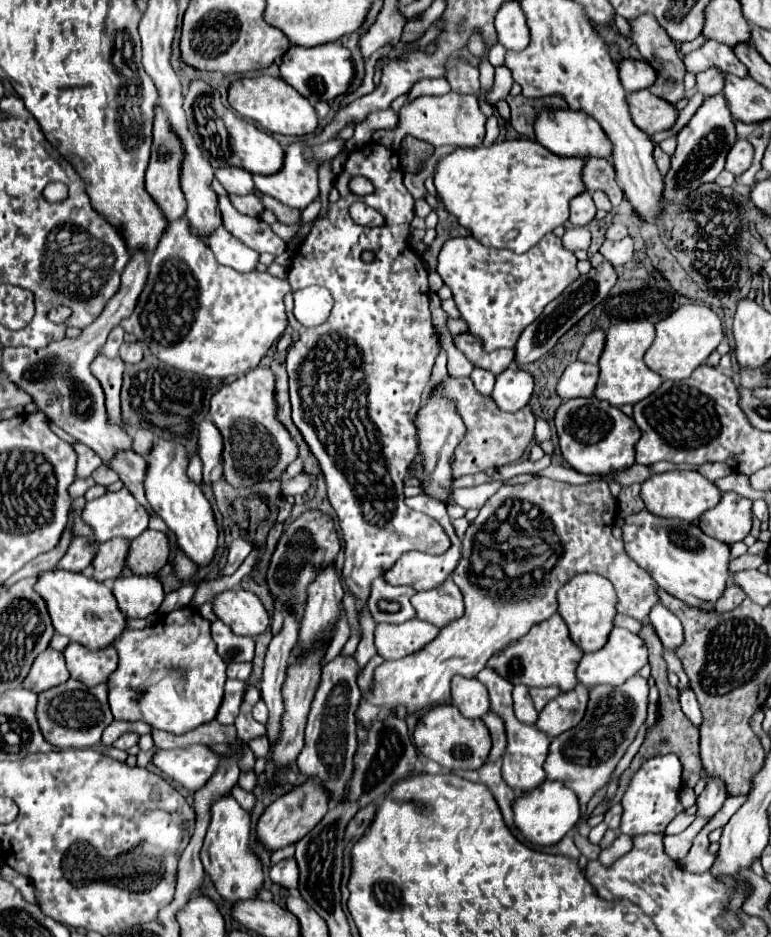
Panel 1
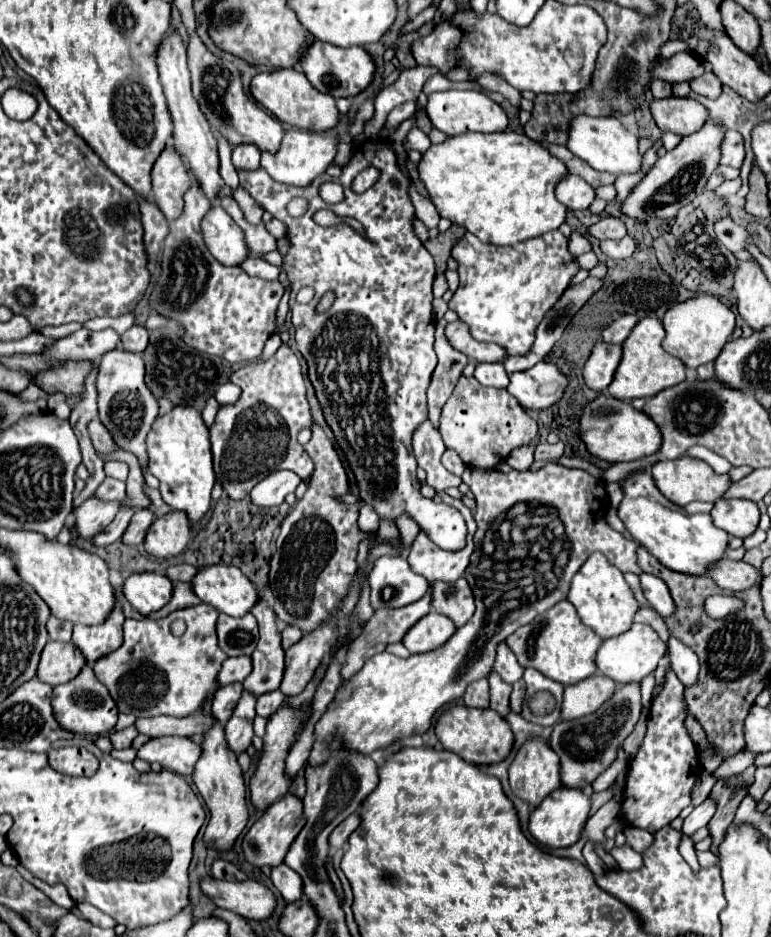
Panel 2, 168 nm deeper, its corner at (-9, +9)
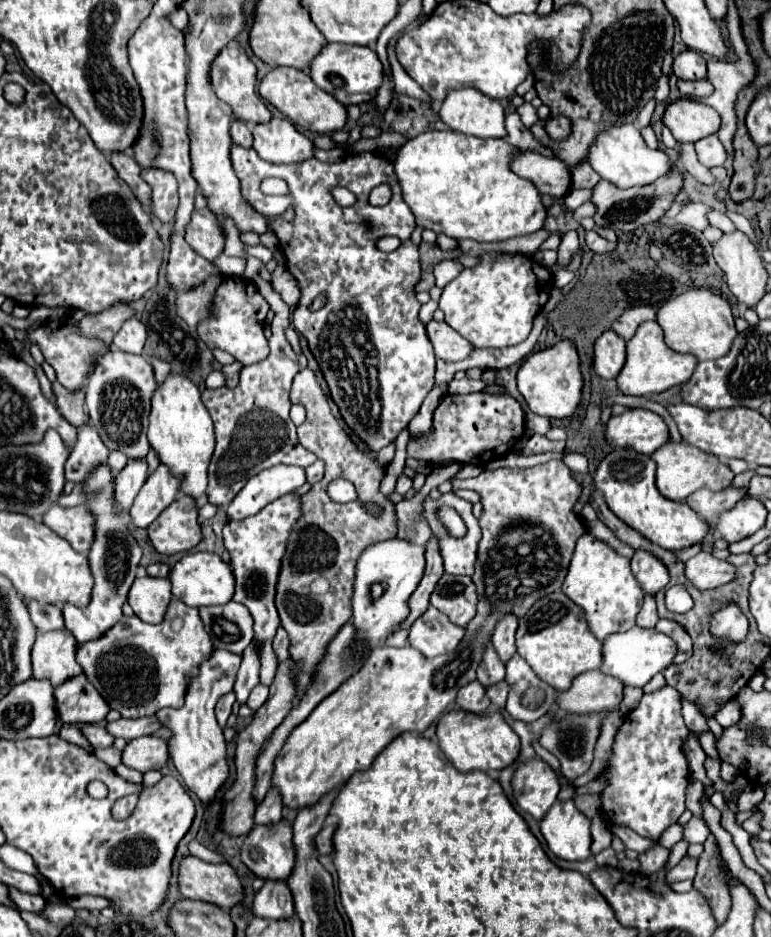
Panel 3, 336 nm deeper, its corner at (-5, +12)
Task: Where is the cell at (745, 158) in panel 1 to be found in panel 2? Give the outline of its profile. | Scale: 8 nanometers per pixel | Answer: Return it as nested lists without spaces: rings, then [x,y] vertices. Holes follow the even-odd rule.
[[[729,130],[725,132],[723,144],[721,144],[721,164],[725,166],[733,166],[733,168],[741,168],[741,162],[745,158],[745,150],[743,150],[743,138],[739,132]]]

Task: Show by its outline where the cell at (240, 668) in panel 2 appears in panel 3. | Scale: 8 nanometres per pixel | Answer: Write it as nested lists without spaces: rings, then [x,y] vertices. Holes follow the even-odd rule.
[[[215,649],[211,659],[205,661],[199,669],[199,675],[191,679],[185,705],[181,709],[161,709],[157,717],[167,723],[167,727],[173,731],[173,737],[169,739],[171,747],[171,761],[177,767],[179,775],[183,777],[185,785],[205,803],[211,805],[217,797],[217,791],[225,785],[229,779],[229,763],[227,763],[227,741],[223,737],[223,729],[219,727],[215,719],[215,703],[221,695],[229,693],[235,683],[235,675],[241,663],[241,655]]]

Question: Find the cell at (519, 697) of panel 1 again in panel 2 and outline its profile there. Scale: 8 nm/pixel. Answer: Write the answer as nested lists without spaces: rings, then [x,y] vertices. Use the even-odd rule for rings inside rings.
[[[517,680],[513,684],[513,692],[511,692],[511,698],[509,698],[509,708],[511,712],[521,712],[521,704],[523,704],[523,698],[525,698],[525,682],[523,680]]]

